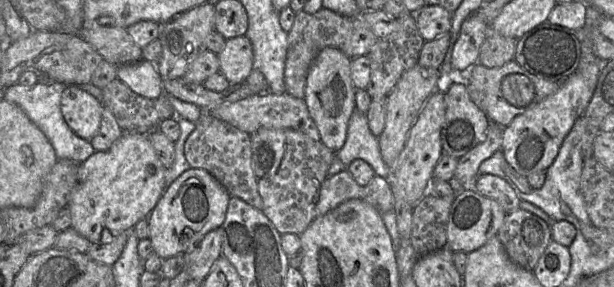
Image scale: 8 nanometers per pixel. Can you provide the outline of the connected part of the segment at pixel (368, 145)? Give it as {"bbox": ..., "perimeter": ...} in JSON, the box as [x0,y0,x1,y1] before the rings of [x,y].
{"bbox":[335,109,390,179],"perimeter":[[[358,109],[350,117],[345,144],[335,155],[346,167],[355,159],[361,159],[372,167],[375,175],[384,179],[389,175],[390,169],[380,152],[379,138],[370,131],[366,114]]]}

